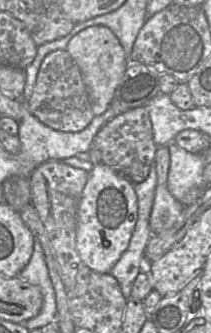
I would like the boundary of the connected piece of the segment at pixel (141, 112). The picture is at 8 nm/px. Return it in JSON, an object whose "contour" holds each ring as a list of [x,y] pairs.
{"contour":[[[142,106],[132,109],[108,121],[95,136],[93,147],[99,151],[102,163],[124,176],[133,184],[139,184],[146,180],[158,149],[154,141],[147,108]]]}

